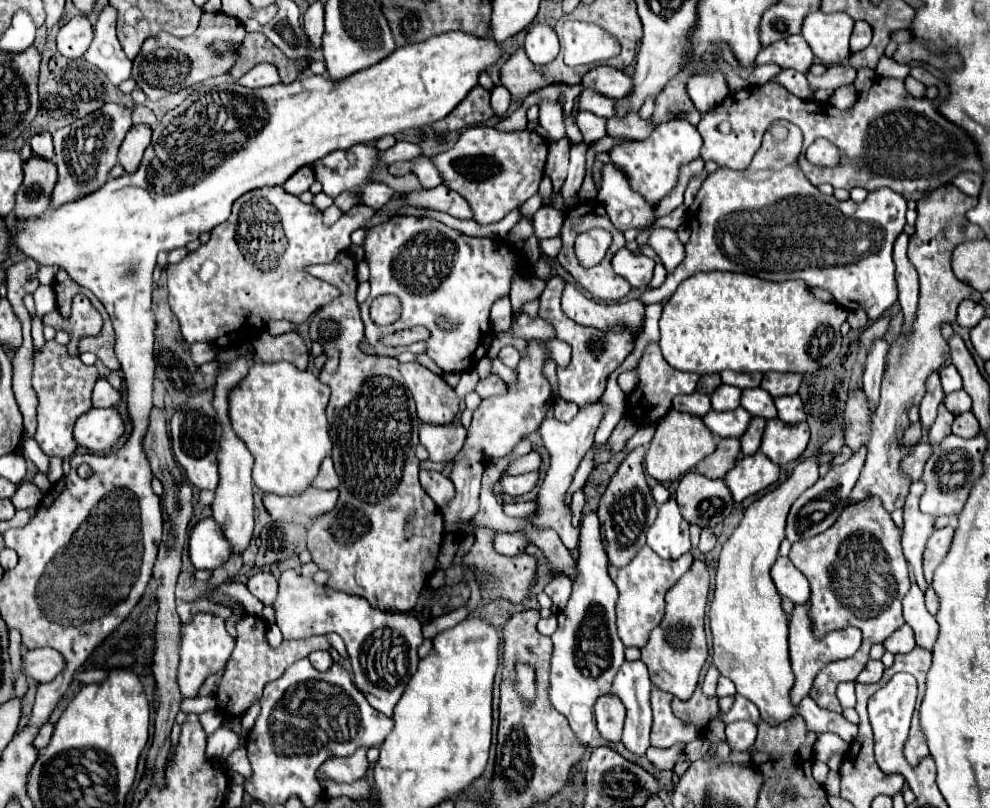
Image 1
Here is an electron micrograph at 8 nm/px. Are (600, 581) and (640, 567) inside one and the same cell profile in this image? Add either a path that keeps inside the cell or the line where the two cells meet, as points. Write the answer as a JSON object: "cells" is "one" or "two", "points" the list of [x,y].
{"cells":"two","points":[[609,562],[607,566],[608,575],[610,575],[618,590],[618,600],[615,606],[616,627],[619,638],[622,640],[625,648]]}

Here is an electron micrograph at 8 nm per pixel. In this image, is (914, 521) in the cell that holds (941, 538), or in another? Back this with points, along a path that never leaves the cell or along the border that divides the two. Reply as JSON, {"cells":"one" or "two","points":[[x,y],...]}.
{"cells":"two","points":[[931,584],[929,584],[925,580],[922,559],[926,543],[928,542],[930,535],[932,535],[935,529]]}

